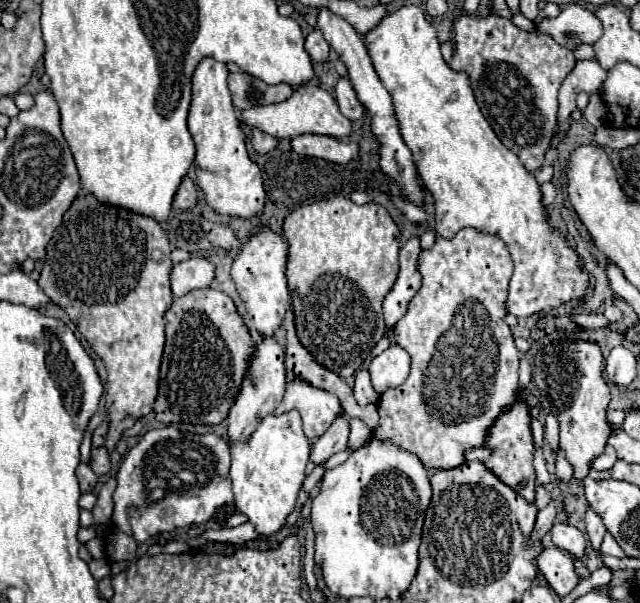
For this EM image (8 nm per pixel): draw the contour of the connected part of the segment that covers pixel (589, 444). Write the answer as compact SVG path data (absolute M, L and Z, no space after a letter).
M558 341L540 347L534 365L534 381L540 391L542 409L554 413L560 421L560 447L564 449L568 463L574 467L574 479L582 483L594 459L604 453L610 435L606 419L610 391L602 379L602 353L596 343Z

